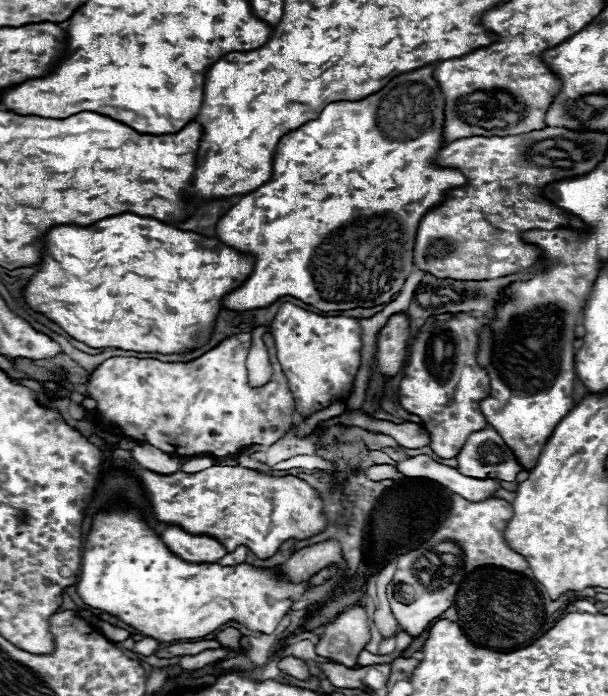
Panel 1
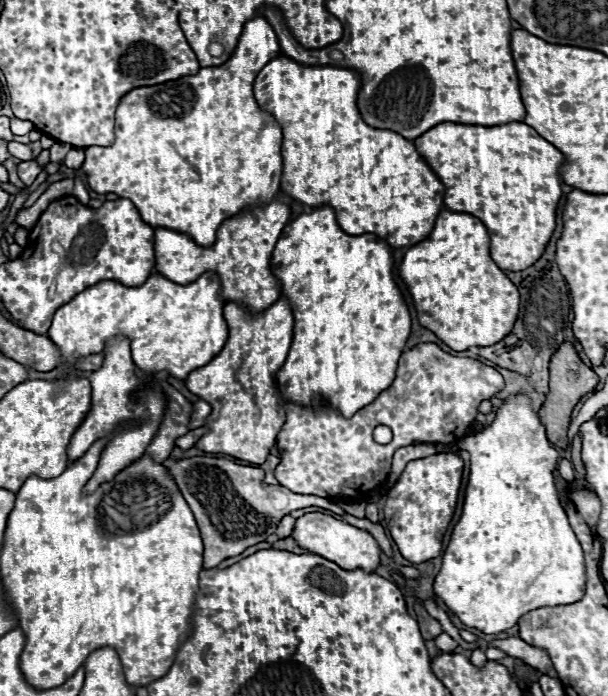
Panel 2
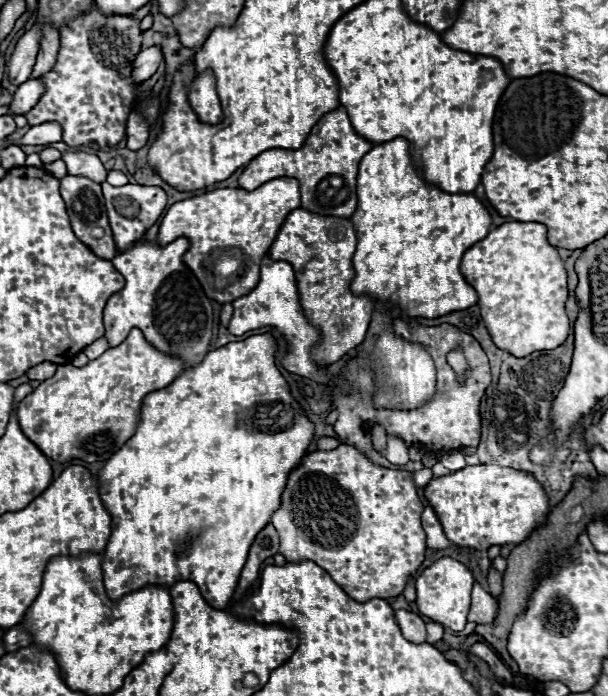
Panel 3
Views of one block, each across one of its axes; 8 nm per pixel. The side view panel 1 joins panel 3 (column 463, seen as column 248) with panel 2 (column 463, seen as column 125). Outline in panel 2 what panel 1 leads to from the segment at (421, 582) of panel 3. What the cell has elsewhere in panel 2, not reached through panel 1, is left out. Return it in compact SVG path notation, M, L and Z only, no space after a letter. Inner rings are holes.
M516 394L516 396L510 396L502 402L500 408L496 408L496 418L490 426L482 428L478 434L474 436L466 436L464 440L458 442L458 446L462 450L468 450L470 452L470 478L468 478L468 486L466 486L466 498L464 498L464 510L462 510L462 516L458 520L458 524L454 526L452 530L452 540L446 548L446 554L444 554L444 562L442 562L442 570L440 574L436 576L436 582L434 582L434 594L440 596L444 600L444 604L466 624L466 626L472 626L472 628L478 628L480 632L484 634L500 634L508 628L512 628L522 614L530 612L530 610L536 610L536 608L554 608L554 606L562 606L562 604L572 604L576 600L580 600L584 596L584 586L586 586L586 568L584 568L584 552L568 524L568 518L566 518L566 512L560 504L560 496L558 496L558 490L556 490L556 484L554 484L554 470L556 470L556 464L560 460L560 454L558 450L554 448L554 444L546 438L546 430L538 418L538 414L534 412L532 404L530 404L530 398L526 394Z

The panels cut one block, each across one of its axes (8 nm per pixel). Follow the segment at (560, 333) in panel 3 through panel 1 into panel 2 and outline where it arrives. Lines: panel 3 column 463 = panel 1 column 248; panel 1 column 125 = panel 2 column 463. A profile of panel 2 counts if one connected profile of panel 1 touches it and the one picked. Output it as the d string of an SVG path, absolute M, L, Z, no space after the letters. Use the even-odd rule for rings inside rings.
M442 210L436 218L436 224L426 240L412 246L402 264L400 280L406 284L416 316L422 328L434 332L446 346L452 350L466 350L470 346L490 346L506 338L516 322L520 294L518 288L506 278L506 274L490 258L490 236L486 226L472 214L460 214Z

